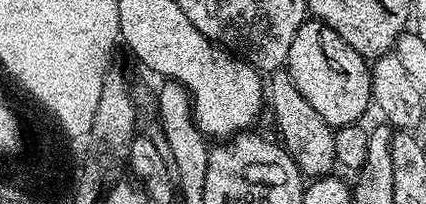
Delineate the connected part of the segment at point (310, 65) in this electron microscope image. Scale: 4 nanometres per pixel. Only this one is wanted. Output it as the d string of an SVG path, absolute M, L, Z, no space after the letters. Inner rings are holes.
M315 19L305 20L302 27L298 27L298 35L294 35L294 43L290 43L290 55L286 66L288 73L294 79L298 91L306 95L310 107L326 119L326 123L333 127L342 125L355 125L361 120L360 116L367 111L368 105L373 104L372 100L372 74L369 62L350 43L346 43L328 25Z

